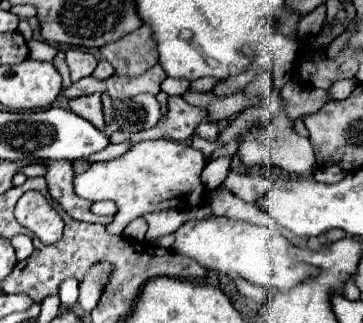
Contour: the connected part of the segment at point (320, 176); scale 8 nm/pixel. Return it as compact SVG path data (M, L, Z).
M330 166L330 168L318 168L314 172L314 180L316 182L324 182L324 184L334 184L340 182L344 178L344 170L340 170L338 166Z

